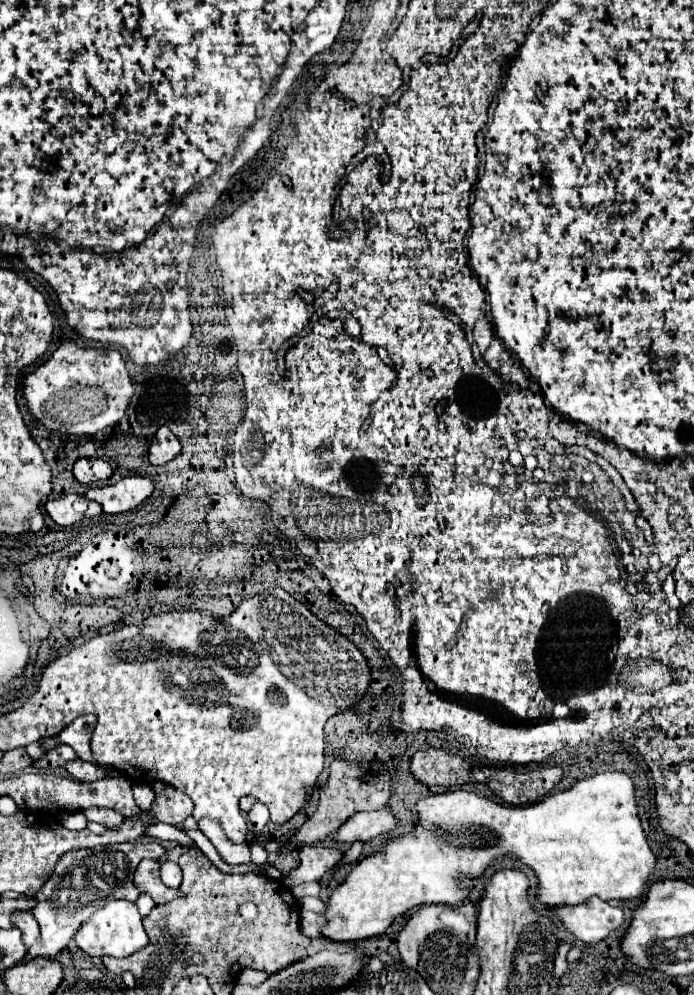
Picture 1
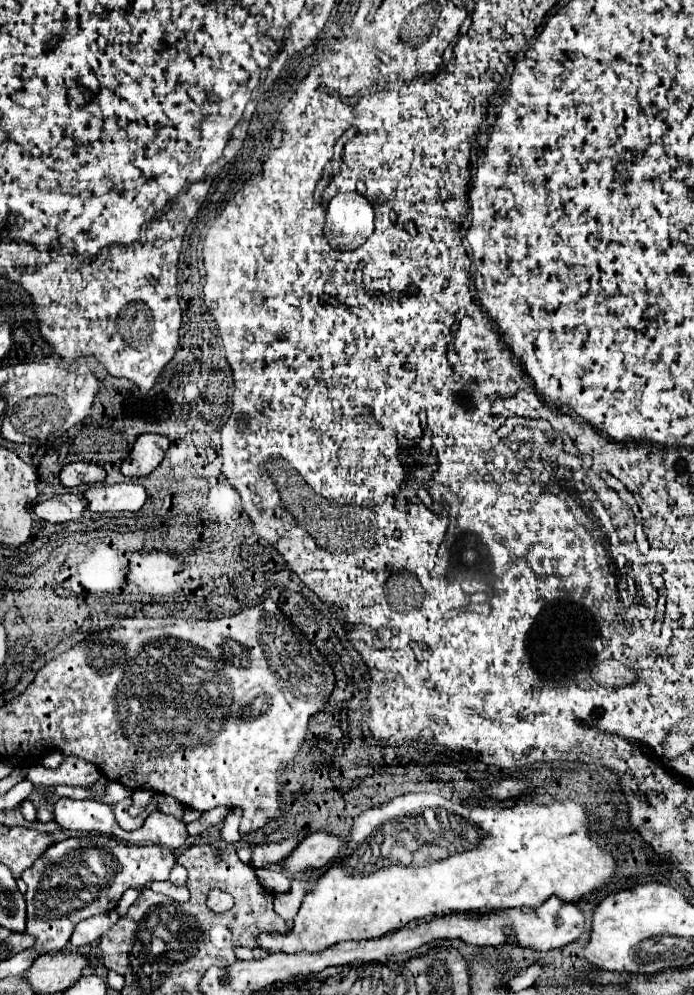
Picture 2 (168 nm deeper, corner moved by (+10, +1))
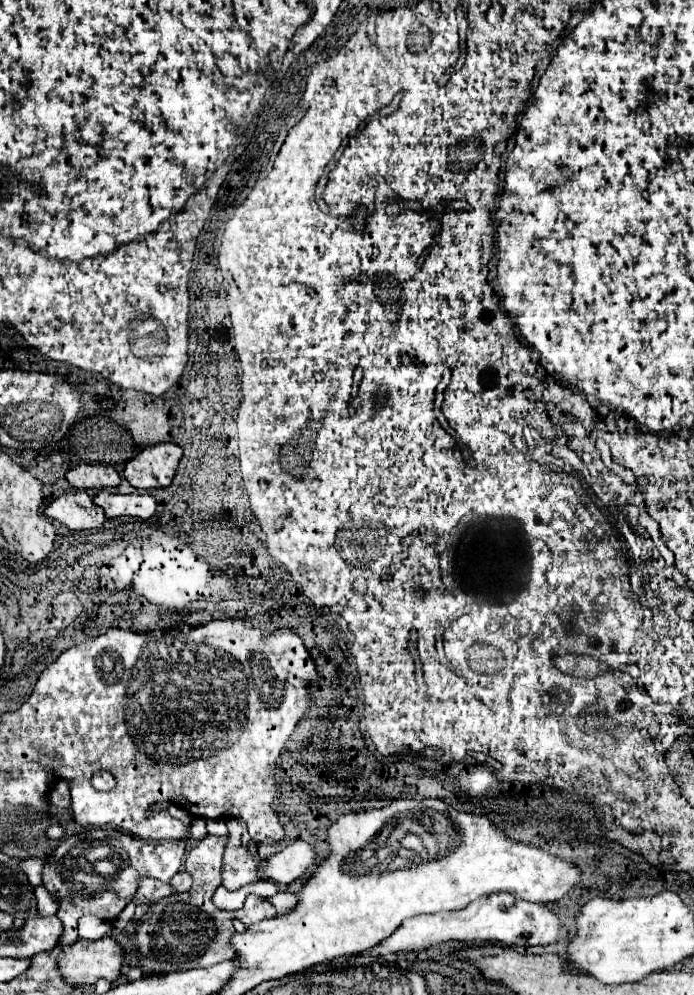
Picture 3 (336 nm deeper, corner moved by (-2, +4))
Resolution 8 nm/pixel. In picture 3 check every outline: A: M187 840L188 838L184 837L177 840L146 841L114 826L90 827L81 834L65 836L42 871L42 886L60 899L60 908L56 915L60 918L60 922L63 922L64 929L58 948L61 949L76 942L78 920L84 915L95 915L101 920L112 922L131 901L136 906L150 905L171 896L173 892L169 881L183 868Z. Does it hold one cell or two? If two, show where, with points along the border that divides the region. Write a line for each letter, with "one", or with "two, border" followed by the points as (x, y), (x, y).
A: two, border (168, 883), (155, 877), (143, 876), (136, 885), (133, 900)

